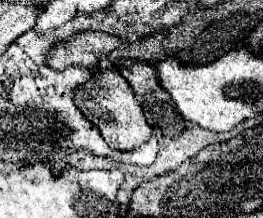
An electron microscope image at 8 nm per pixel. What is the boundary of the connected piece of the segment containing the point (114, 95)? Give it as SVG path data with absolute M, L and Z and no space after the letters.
M103 69L95 73L93 79L87 81L83 87L79 87L75 91L75 105L79 107L81 113L85 113L89 121L93 121L99 127L105 143L109 143L111 149L133 151L141 147L141 143L147 143L153 137L153 129L147 123L143 109L135 99L133 89L115 69Z

